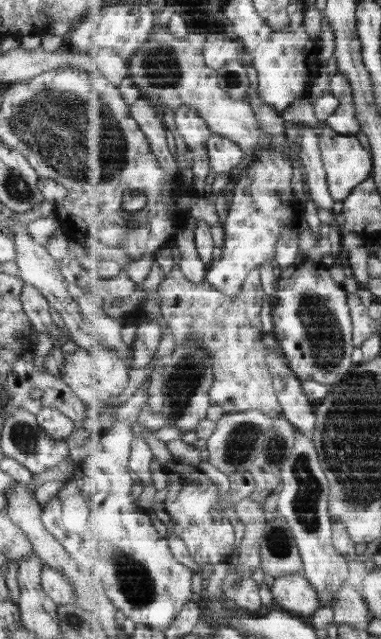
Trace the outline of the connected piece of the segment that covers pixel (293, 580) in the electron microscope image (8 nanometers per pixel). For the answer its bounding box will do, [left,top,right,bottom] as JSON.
[272,573,324,621]

